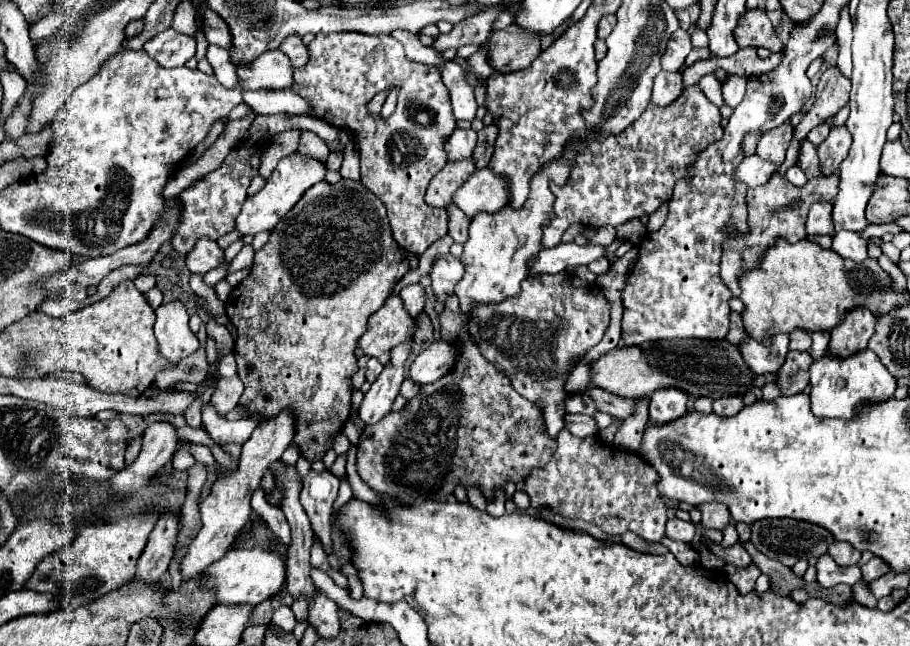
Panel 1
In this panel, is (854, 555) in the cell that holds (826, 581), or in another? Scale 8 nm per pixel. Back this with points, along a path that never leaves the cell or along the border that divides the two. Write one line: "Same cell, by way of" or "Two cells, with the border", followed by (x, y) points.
Two cells, with the border (829, 554), (835, 560), (837, 560), (837, 562), (839, 562), (840, 565), (859, 565)

